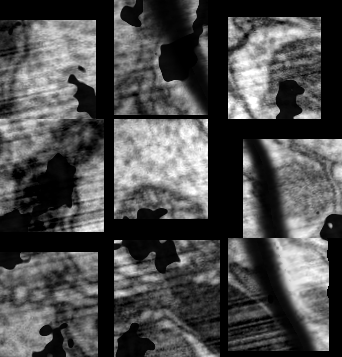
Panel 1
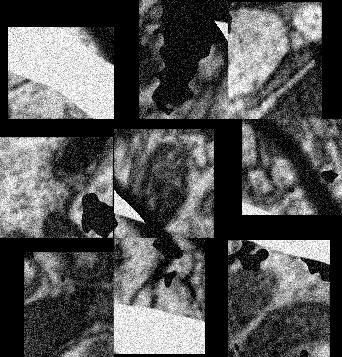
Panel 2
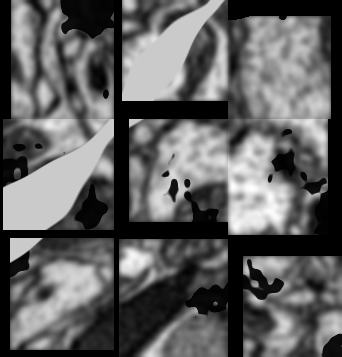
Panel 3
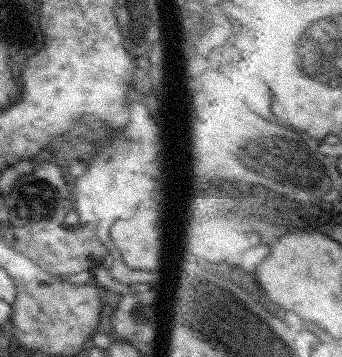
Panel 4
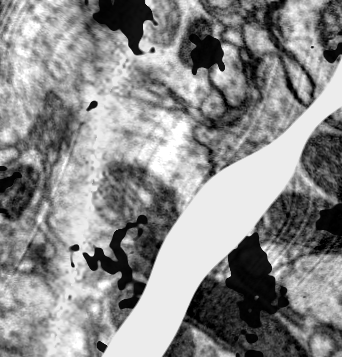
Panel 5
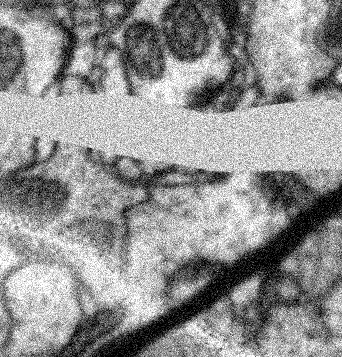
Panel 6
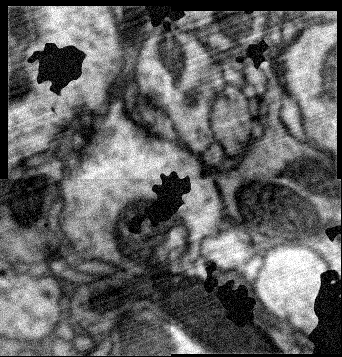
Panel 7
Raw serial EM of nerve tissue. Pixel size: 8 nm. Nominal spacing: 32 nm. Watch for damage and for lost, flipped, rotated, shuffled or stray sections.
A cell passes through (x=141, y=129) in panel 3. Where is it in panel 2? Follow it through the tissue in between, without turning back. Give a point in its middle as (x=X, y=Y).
(x=260, y=183)

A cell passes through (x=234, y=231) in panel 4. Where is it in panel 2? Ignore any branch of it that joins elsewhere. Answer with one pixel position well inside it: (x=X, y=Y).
(x=316, y=23)

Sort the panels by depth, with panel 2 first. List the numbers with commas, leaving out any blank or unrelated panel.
2, 6, 5, 4, 7, 1, 3

